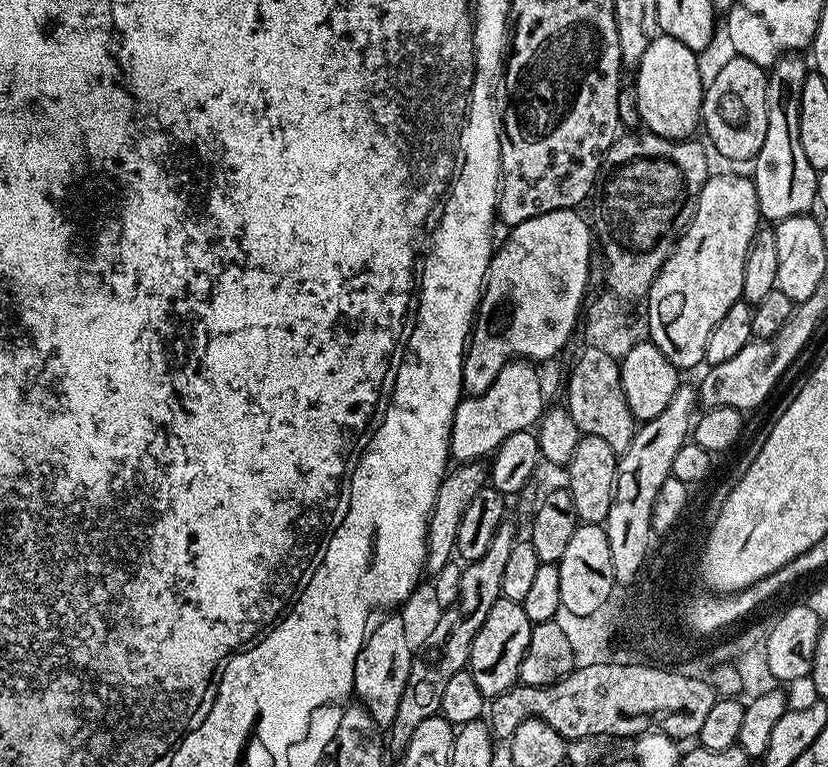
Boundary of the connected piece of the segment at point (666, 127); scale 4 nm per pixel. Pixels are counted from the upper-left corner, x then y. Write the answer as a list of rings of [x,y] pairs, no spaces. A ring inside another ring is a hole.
[[[659,34],[650,42],[635,67],[634,85],[637,88],[637,108],[642,125],[655,136],[667,140],[687,140],[702,124],[702,109],[706,91],[705,77],[700,77],[697,53],[682,46],[678,38]]]

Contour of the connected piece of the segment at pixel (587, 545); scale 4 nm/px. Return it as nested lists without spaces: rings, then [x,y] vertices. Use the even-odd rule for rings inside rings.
[[[577,523],[559,566],[560,606],[570,610],[571,614],[591,614],[601,609],[607,600],[613,599],[612,588],[617,587],[617,582],[614,578],[614,562],[610,562],[610,542],[603,524]]]

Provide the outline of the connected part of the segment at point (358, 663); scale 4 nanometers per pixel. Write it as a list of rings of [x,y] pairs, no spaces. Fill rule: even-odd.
[[[400,614],[386,617],[375,628],[376,625],[367,633],[354,662],[352,692],[355,699],[370,714],[370,718],[374,718],[374,722],[380,725],[381,729],[388,730],[394,722],[394,714],[398,714],[398,702],[402,702],[402,690],[406,690],[414,654],[406,642],[403,618]]]

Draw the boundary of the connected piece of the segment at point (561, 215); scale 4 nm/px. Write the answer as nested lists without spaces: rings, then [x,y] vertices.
[[[575,208],[550,210],[550,214],[538,214],[526,222],[511,225],[509,232],[512,233],[505,238],[504,245],[493,251],[484,291],[480,293],[480,307],[464,350],[462,382],[463,391],[469,397],[490,390],[494,378],[517,358],[558,355],[567,346],[572,331],[575,328],[577,331],[586,304],[584,291],[588,288],[588,275],[592,272],[592,248],[594,252],[594,233],[589,221],[585,217],[583,220],[580,214]]]

